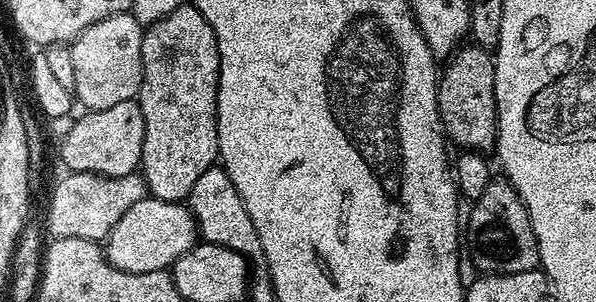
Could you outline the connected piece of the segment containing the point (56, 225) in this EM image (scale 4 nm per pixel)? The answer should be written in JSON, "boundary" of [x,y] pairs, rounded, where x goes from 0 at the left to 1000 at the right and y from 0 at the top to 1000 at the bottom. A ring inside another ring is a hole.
{"boundary":[[[149,570],[112,573],[92,616],[81,689],[81,748],[92,791],[131,785],[163,801],[180,788],[188,755],[225,682],[243,659],[240,579],[220,570],[210,583],[158,583]]]}

